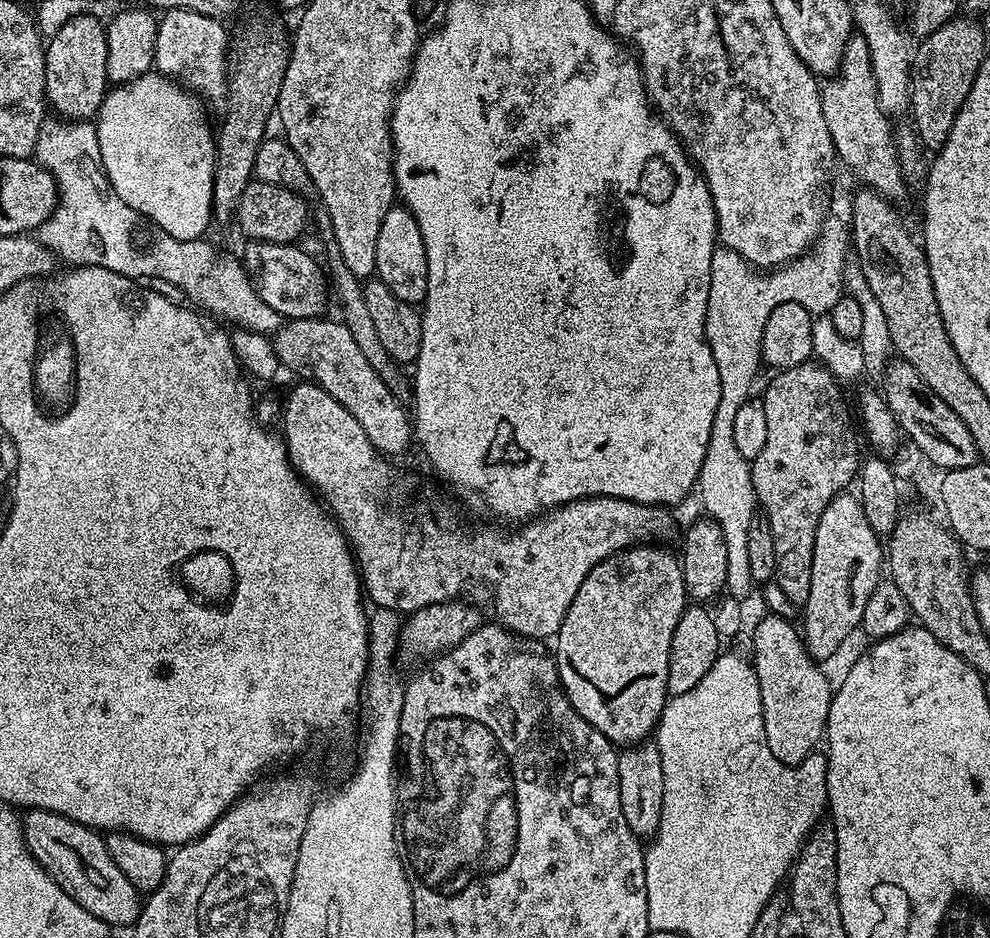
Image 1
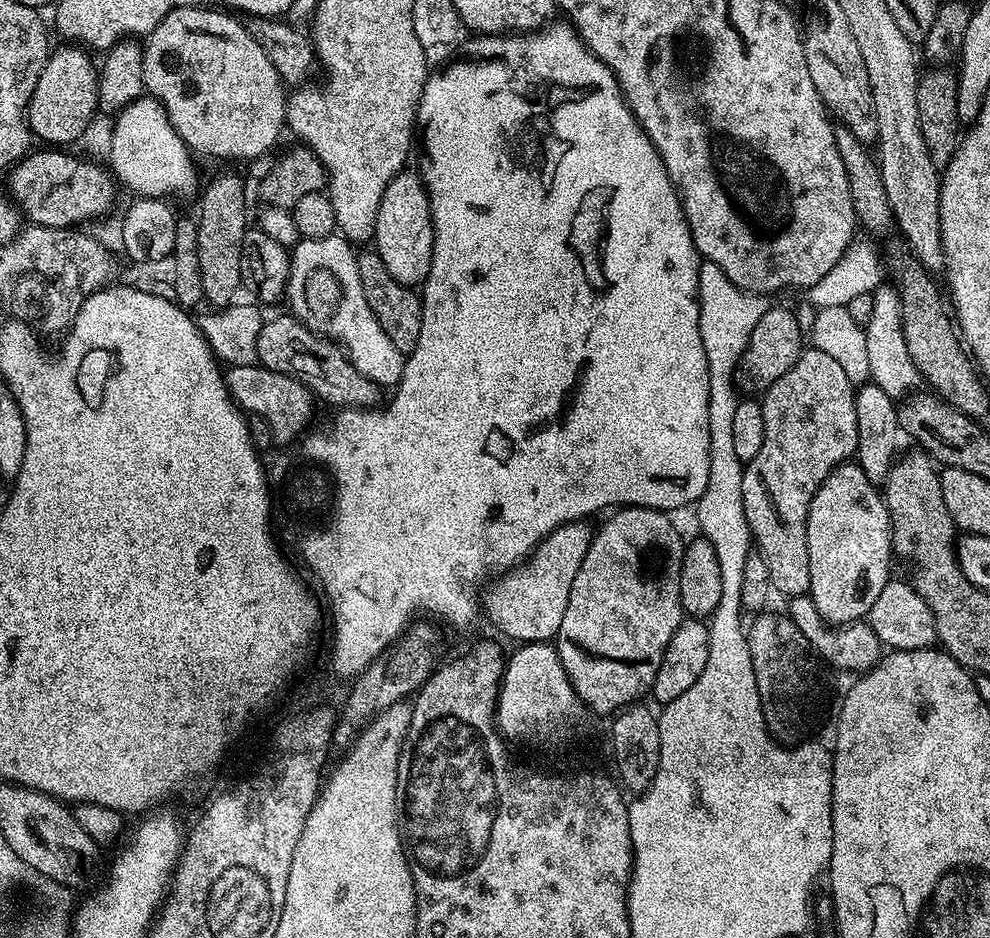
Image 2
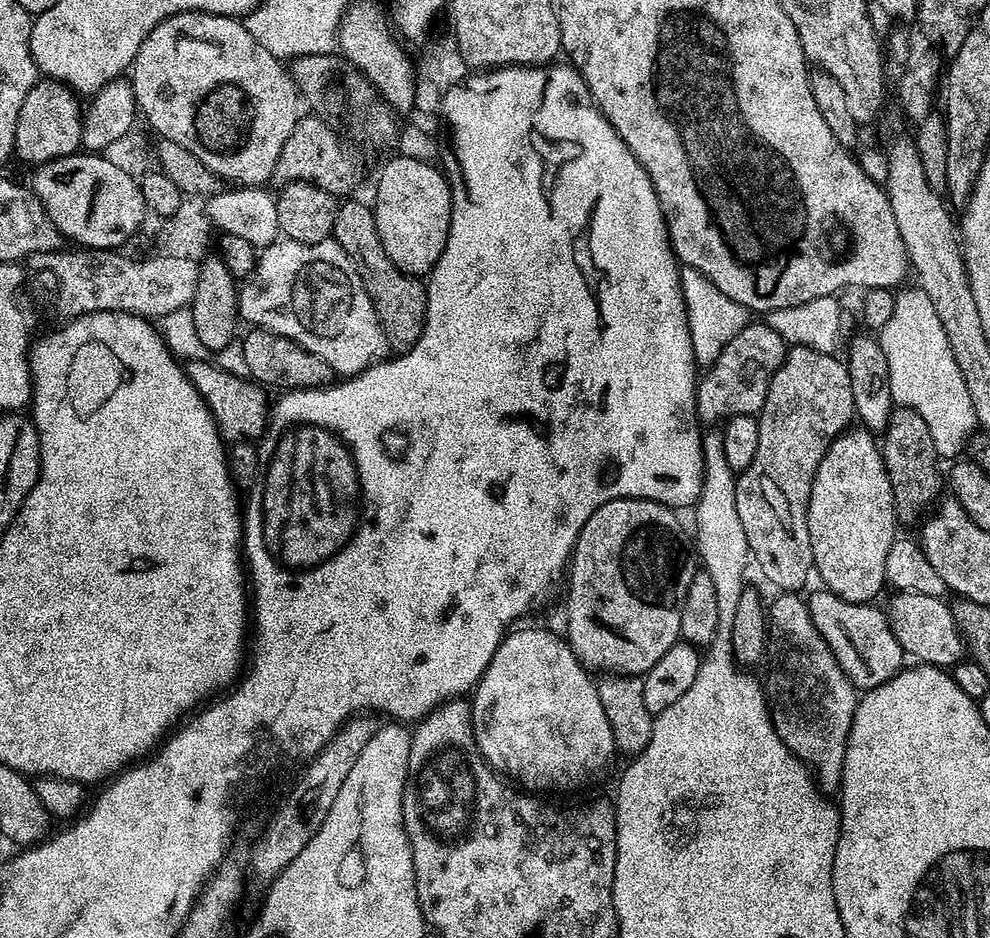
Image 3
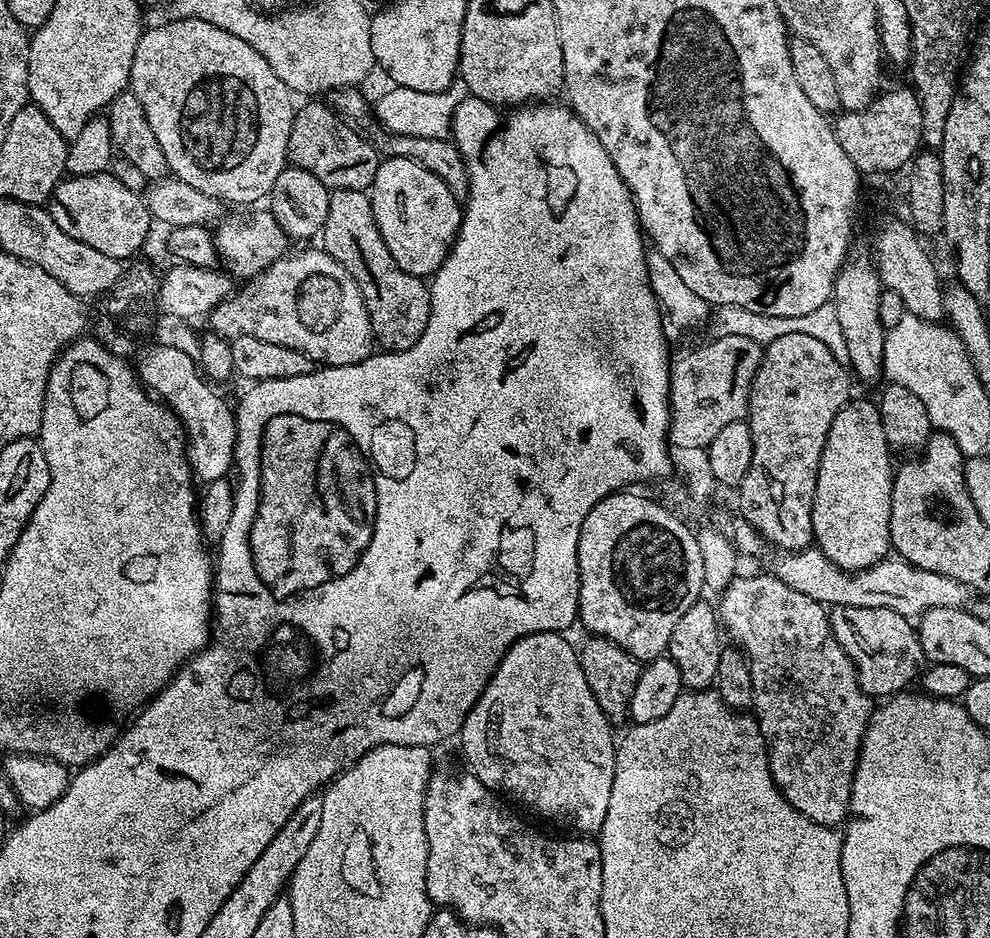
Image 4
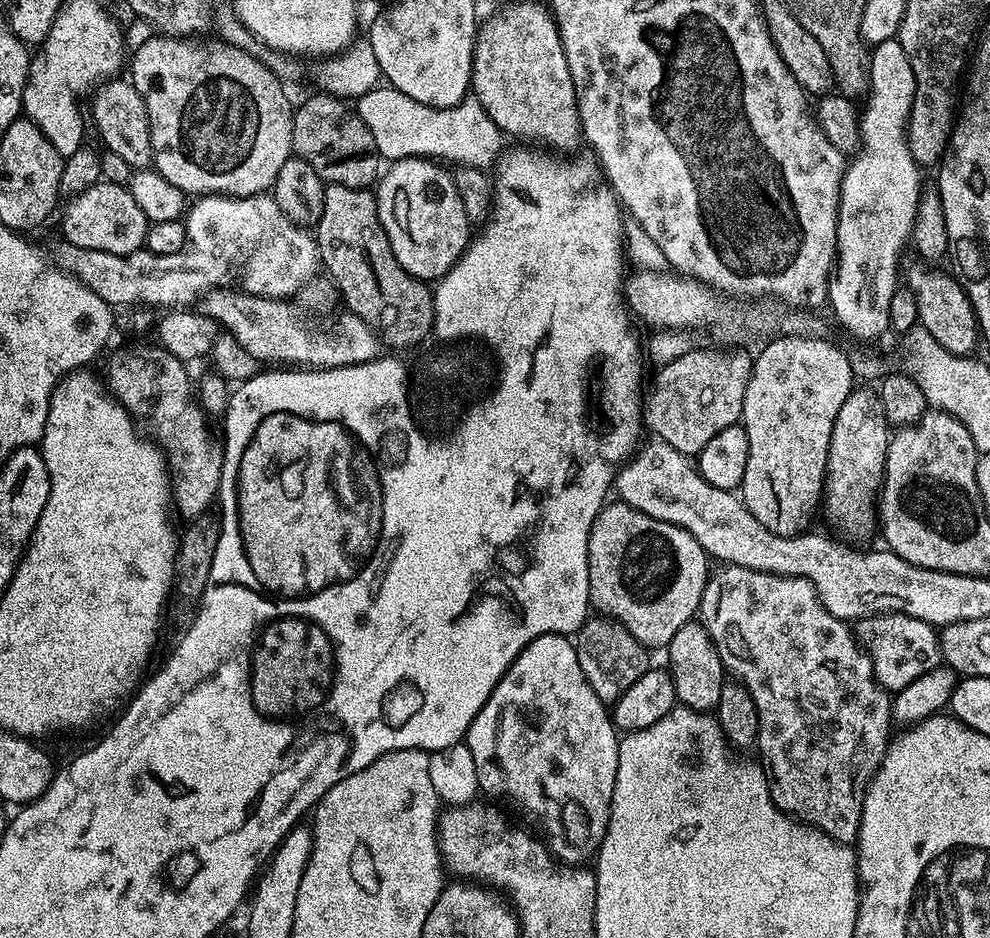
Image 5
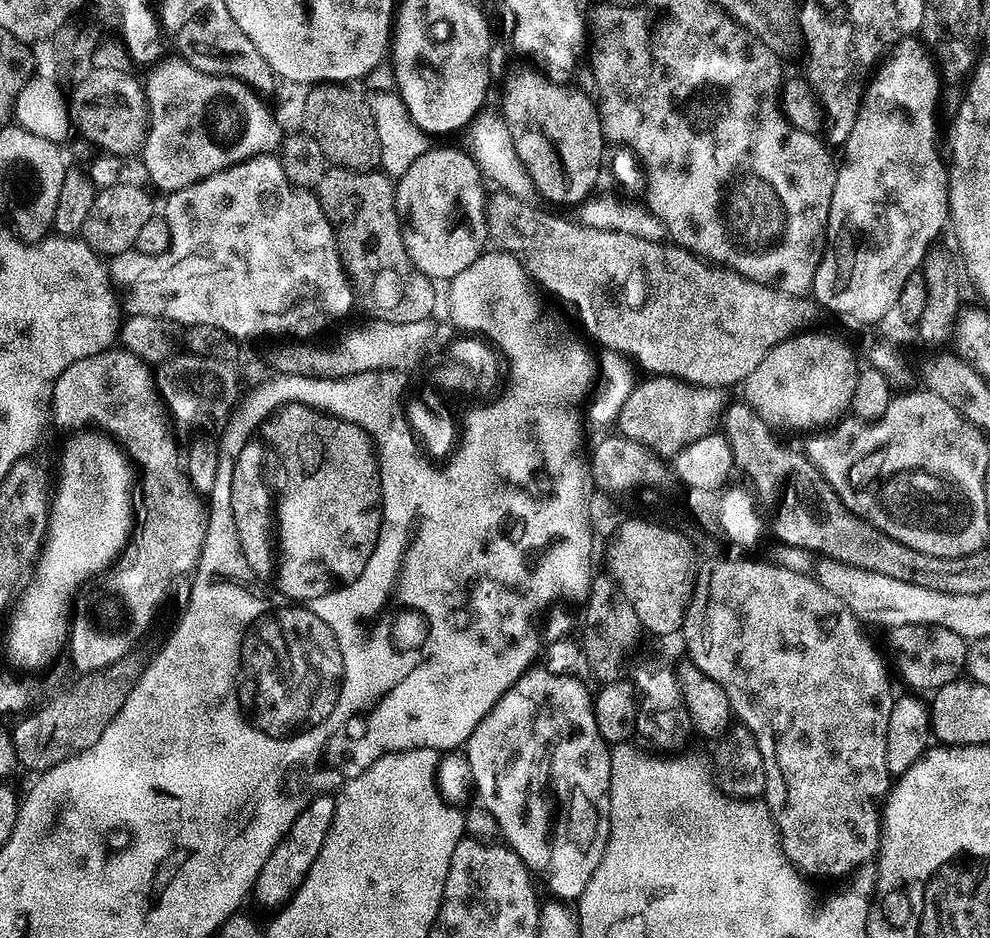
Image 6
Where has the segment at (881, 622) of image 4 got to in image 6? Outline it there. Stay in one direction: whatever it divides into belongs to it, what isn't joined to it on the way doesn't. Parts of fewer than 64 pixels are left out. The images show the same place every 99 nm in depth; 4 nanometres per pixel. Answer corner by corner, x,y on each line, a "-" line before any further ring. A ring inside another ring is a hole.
907,624
887,629
886,636
888,648
896,659
895,675
897,672
909,684
909,689
920,694
931,694
937,688
961,679
965,671
964,662
968,657
969,641
954,634
954,630
929,624

